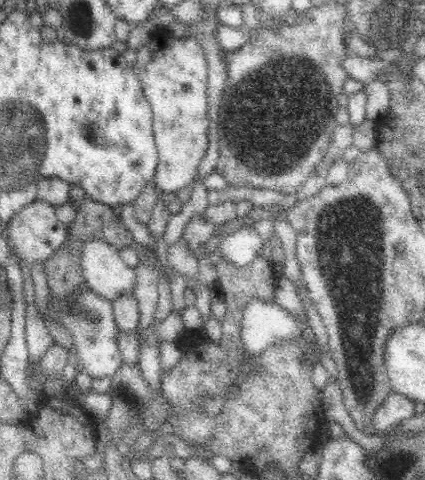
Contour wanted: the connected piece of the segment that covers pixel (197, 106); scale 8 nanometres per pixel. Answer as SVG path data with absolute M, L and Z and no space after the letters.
M162 26L151 33L150 41L149 45L135 50L136 61L131 66L142 83L153 114L158 163L152 185L158 193L171 197L183 188L191 188L210 149L209 66L202 47L189 35L176 37Z

